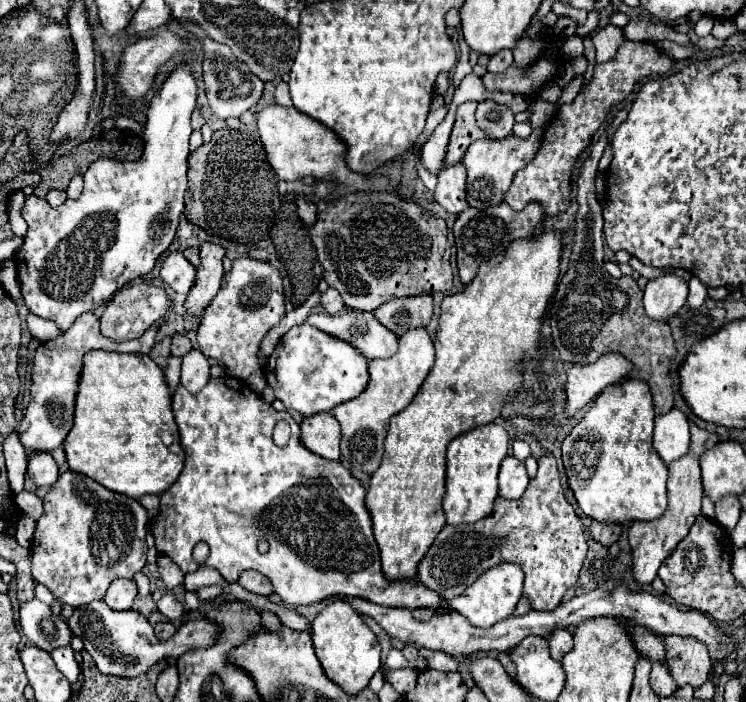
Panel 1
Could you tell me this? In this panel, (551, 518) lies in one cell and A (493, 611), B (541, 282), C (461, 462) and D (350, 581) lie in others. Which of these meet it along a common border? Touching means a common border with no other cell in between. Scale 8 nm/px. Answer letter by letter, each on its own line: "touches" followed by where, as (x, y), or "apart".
A: touches (492, 567)
B: touches (428, 550)
C: touches (477, 520)
D: touches (431, 589)

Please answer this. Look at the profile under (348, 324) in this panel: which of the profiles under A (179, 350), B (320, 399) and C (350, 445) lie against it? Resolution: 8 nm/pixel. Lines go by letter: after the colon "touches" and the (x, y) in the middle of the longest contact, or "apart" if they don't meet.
A: apart
B: touches (339, 339)
C: touches (388, 357)

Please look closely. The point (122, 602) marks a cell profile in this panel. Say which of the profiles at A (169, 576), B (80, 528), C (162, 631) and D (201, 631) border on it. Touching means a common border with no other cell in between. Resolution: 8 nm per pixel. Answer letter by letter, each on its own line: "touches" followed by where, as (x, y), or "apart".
A: apart
B: touches (112, 581)
C: apart
D: touches (114, 609)

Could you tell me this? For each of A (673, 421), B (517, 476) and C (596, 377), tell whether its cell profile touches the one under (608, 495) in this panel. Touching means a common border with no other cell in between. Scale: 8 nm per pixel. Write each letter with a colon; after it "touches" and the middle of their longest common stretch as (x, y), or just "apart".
A: touches (653, 444)
B: apart
C: touches (610, 385)

